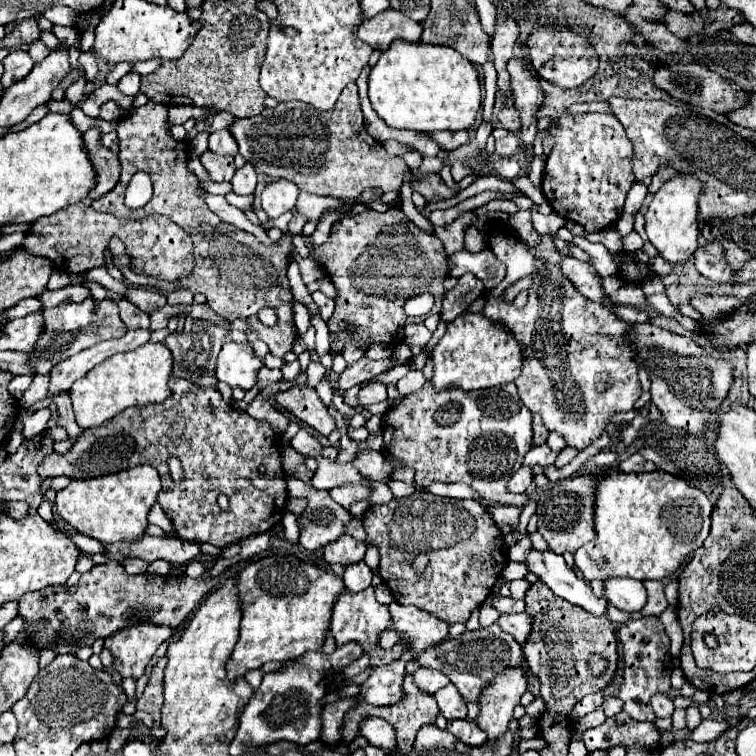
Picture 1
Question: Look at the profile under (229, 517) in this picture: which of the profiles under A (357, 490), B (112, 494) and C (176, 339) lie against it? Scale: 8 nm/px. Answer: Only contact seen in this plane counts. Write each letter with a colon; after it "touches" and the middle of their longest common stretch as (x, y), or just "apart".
A: apart
B: touches (126, 469)
C: touches (192, 381)

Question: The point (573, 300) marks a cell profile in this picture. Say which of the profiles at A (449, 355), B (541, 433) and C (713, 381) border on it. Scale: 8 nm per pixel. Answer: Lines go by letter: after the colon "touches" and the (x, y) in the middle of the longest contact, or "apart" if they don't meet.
A: touches (515, 339)
B: touches (542, 420)
C: touches (632, 345)

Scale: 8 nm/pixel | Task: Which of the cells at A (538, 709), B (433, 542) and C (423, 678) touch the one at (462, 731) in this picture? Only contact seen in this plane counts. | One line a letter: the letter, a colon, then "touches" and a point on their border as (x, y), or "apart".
A: apart
B: apart
C: apart

